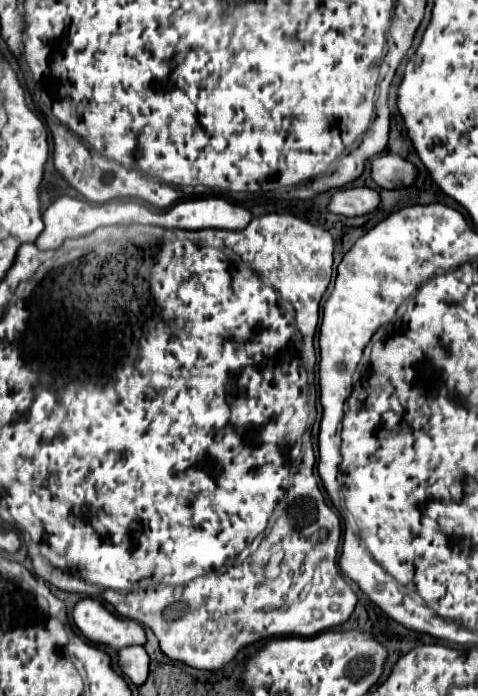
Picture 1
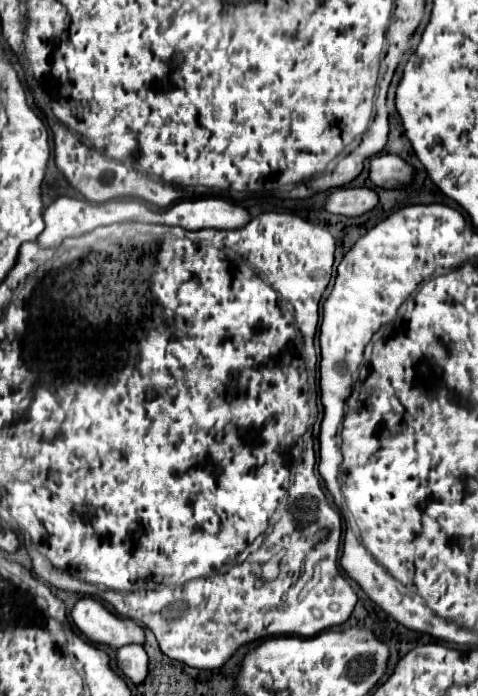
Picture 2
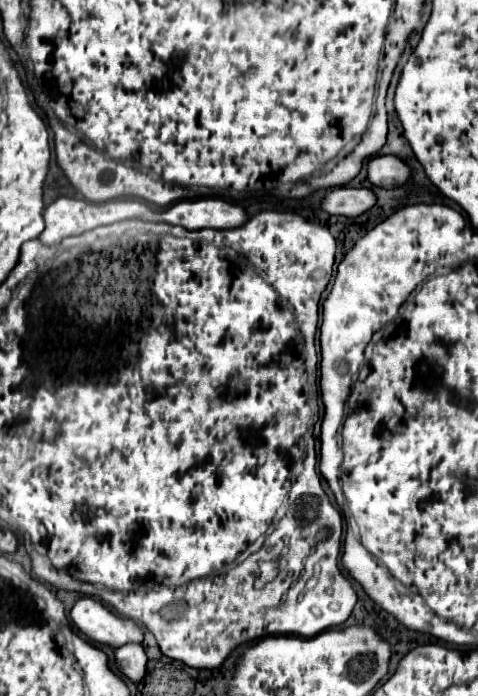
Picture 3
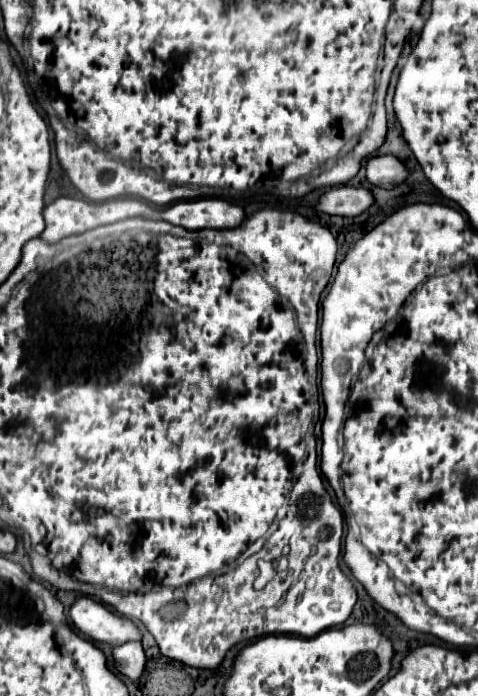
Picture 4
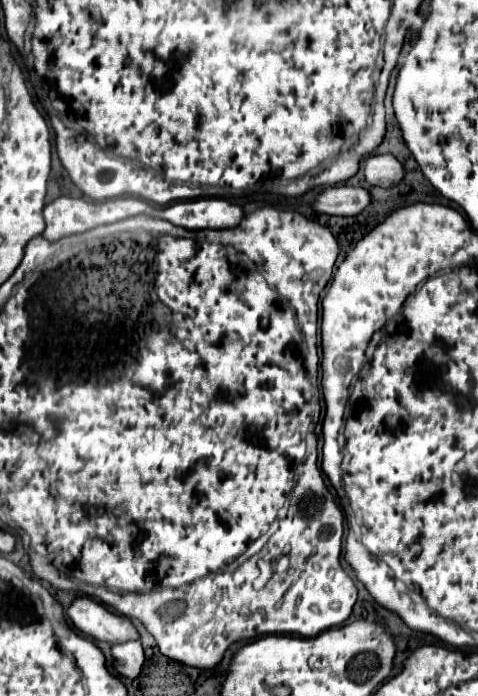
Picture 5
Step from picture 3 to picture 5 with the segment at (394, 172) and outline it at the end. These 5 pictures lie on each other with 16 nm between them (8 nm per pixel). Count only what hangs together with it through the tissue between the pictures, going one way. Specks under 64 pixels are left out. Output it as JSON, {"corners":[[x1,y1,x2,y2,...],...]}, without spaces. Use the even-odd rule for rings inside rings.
{"corners":[[370,156,364,162,364,176,372,186,390,188,404,180,406,170,394,156]]}

